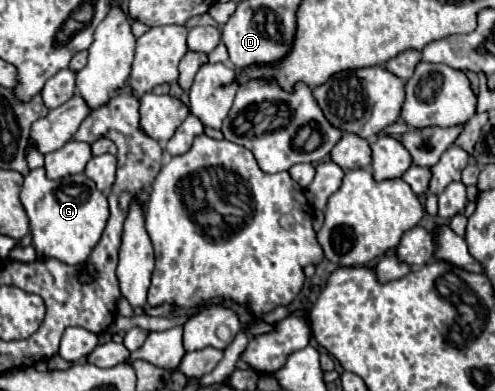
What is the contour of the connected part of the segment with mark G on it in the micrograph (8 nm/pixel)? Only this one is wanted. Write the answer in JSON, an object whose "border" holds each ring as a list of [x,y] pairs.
{"border":[[[35,168],[25,176],[21,188],[21,204],[29,216],[33,248],[39,258],[57,258],[65,264],[83,264],[107,226],[107,196],[85,174],[49,180],[45,168]]]}

